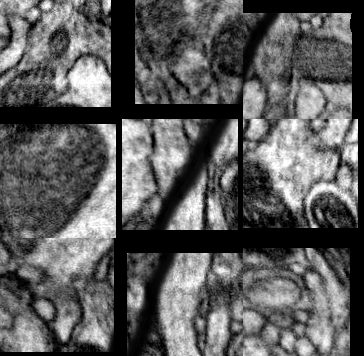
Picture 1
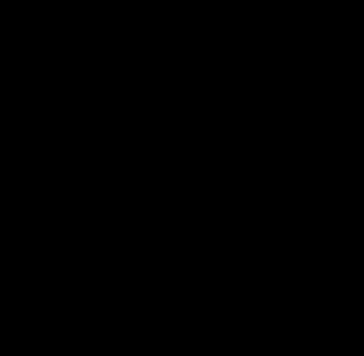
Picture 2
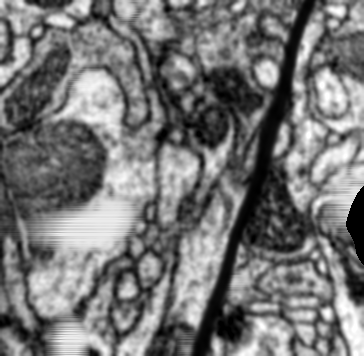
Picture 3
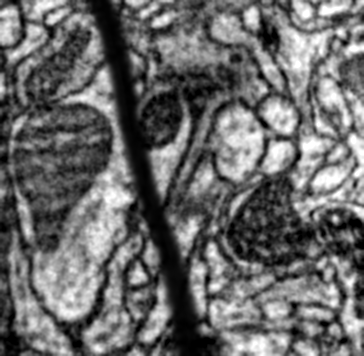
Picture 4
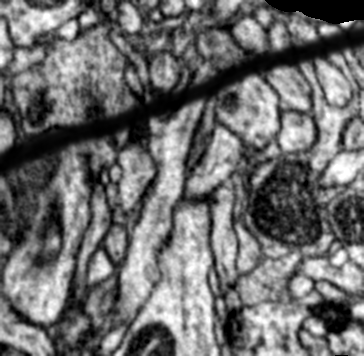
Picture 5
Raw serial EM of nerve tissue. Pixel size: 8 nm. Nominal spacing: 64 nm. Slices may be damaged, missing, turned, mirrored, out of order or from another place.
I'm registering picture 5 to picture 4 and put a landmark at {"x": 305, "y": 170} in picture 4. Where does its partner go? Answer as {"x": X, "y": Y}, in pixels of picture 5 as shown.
{"x": 324, "y": 152}

